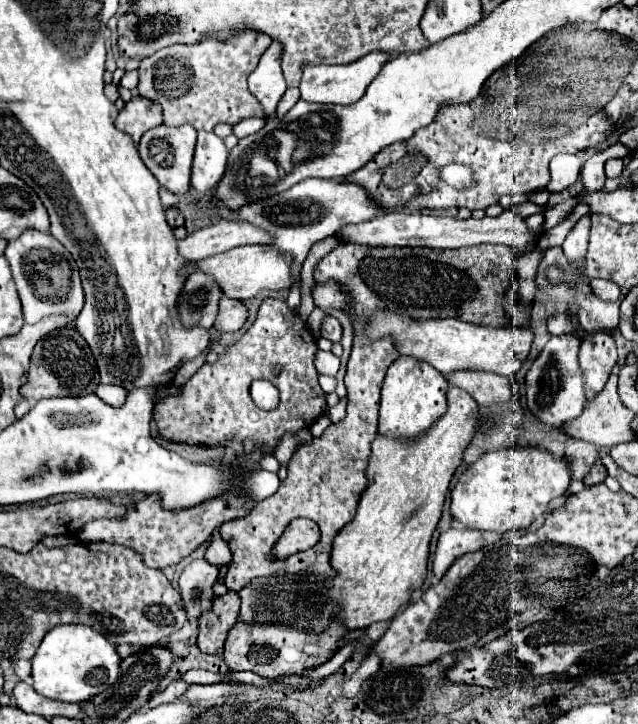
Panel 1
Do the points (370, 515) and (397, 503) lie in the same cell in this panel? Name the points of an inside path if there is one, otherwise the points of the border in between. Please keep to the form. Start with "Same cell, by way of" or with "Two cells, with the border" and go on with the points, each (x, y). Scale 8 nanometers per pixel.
Same cell, by way of (391, 495)

